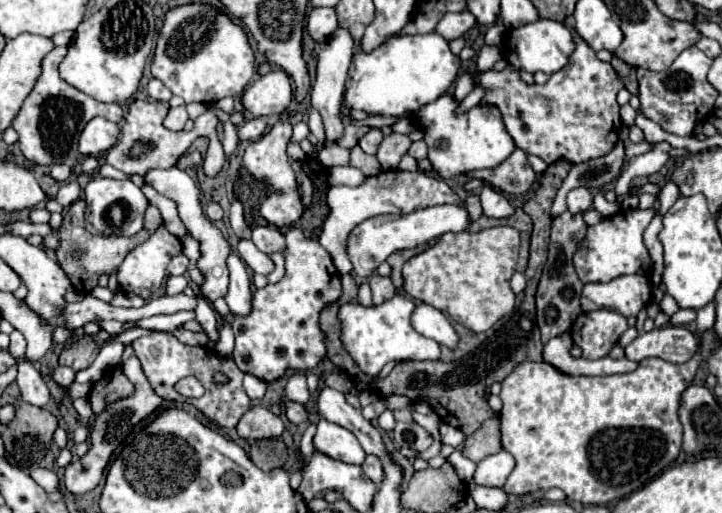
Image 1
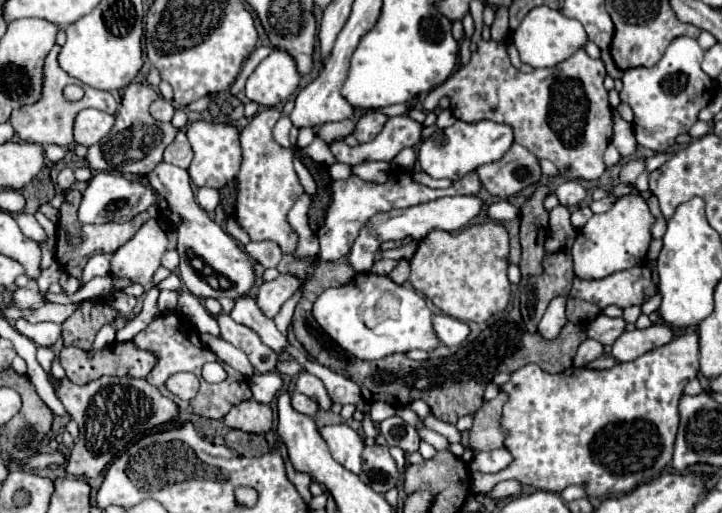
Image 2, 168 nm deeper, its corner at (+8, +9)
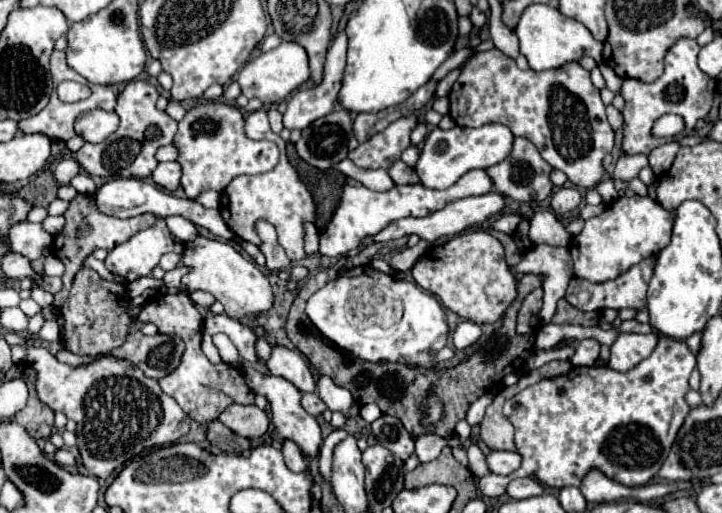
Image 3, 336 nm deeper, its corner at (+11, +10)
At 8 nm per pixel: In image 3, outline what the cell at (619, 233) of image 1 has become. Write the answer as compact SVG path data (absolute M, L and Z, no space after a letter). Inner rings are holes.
M618 197L604 209L602 215L588 219L580 235L574 237L574 249L570 249L574 261L574 275L592 283L604 283L608 279L618 277L632 265L664 249L670 241L672 223L672 215L650 197Z

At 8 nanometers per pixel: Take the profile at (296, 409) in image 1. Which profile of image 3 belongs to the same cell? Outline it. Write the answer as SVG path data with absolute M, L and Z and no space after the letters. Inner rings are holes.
M304 393L302 395L302 399L300 399L300 403L302 403L302 407L310 413L310 415L322 415L322 411L326 409L326 405L324 405L324 401L316 395L316 393Z

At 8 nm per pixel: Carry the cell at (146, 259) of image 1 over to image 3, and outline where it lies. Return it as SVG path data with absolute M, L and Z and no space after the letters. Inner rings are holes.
M158 219L152 227L136 233L126 243L114 247L104 265L112 271L122 275L126 281L136 281L138 277L146 277L158 265L164 253L182 253L184 241L176 239L164 219Z

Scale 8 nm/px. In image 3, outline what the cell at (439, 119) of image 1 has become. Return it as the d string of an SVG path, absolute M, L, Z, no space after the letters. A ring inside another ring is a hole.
M486 123L478 129L468 129L468 127L456 125L448 131L436 127L424 139L422 153L420 153L420 159L418 159L414 169L416 169L424 187L446 189L446 187L454 185L464 173L468 173L472 169L486 169L490 165L504 161L512 149L512 141L514 141L512 131L500 123Z

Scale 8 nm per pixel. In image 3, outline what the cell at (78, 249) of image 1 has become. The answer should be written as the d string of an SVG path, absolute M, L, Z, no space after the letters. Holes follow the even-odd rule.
M76 193L76 197L70 201L70 207L68 211L64 213L64 219L66 219L66 225L64 229L54 237L54 243L52 243L52 253L66 265L66 271L62 275L62 281L64 281L64 287L62 291L58 291L54 295L54 307L62 307L62 303L66 301L68 293L70 293L70 287L72 287L72 281L74 281L74 275L78 273L78 269L84 265L84 259L94 251L94 249L114 249L116 245L128 241L132 235L136 235L138 231L150 227L154 221L156 221L156 215L152 213L144 213L140 217L132 217L132 219L118 219L118 217L110 217L110 215L104 215L96 209L94 205L94 197L92 195L86 195L86 193Z

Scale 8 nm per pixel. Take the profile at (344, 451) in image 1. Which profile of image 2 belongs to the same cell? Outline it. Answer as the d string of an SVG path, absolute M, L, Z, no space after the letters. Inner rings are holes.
M347 424L337 426L325 426L319 430L323 440L327 442L333 458L351 470L353 474L361 474L361 452L363 452L363 440L359 434L349 428Z

